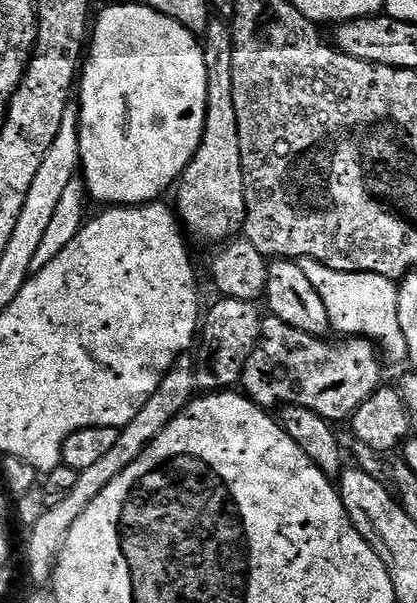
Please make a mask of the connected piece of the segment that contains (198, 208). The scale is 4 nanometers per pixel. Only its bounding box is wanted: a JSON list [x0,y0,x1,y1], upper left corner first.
[174,17,245,245]

